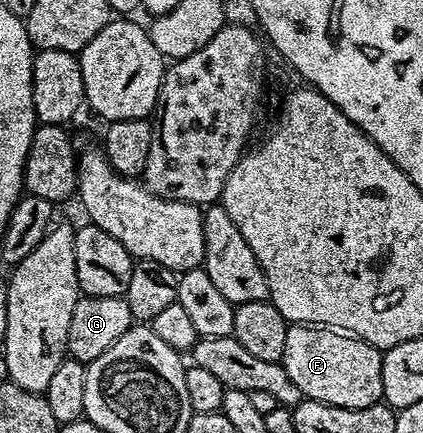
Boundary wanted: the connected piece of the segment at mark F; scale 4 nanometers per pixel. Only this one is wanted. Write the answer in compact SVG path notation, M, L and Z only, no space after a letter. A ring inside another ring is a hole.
M292 325L286 333L282 362L303 398L331 407L366 409L383 400L383 360L381 348L347 333L319 325Z

